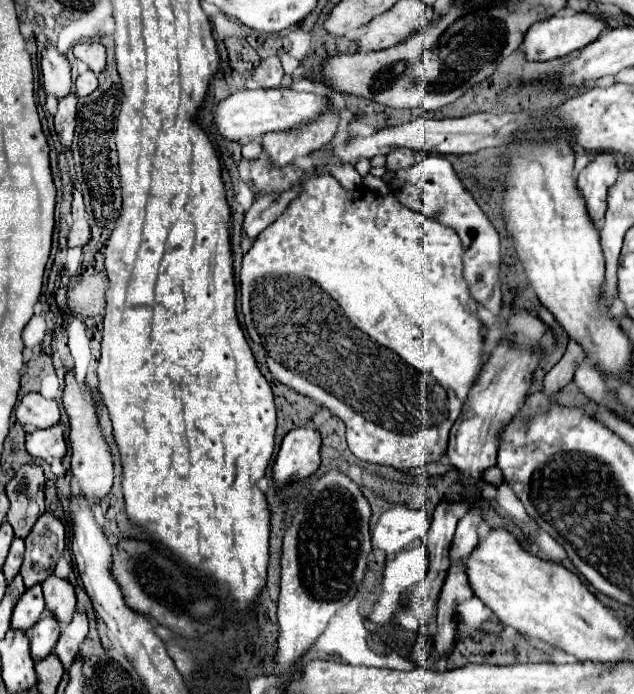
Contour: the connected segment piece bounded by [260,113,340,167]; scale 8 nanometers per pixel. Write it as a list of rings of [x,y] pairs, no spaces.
[[[324,113],[316,125],[308,129],[292,129],[292,133],[266,133],[260,137],[264,155],[274,167],[284,167],[300,157],[310,157],[314,151],[328,147],[336,135],[340,117],[336,113]]]

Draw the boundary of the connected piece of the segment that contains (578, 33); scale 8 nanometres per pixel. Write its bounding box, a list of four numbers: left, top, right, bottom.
[520,13,606,61]

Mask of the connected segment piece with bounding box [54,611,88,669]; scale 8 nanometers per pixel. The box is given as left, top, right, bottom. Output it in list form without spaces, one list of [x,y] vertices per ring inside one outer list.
[[[78,611],[74,615],[74,619],[62,627],[60,639],[54,649],[56,655],[60,655],[64,669],[68,669],[74,663],[86,635],[88,635],[88,615],[86,615],[86,611]]]

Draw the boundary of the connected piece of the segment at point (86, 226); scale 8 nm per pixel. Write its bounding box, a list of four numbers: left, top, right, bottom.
[68,189,92,247]

